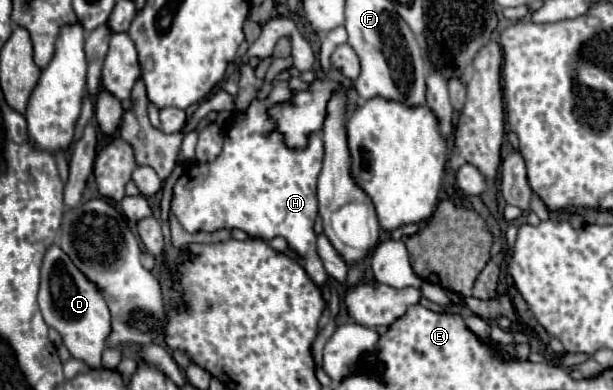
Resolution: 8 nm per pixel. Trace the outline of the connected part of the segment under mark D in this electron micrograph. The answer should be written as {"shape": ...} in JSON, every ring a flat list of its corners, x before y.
{"shape":[[52,245,44,257,38,305,46,325,60,333,70,355,86,361,92,369,100,369,104,341,110,333,110,311,98,289,74,267,74,263,58,245]]}

